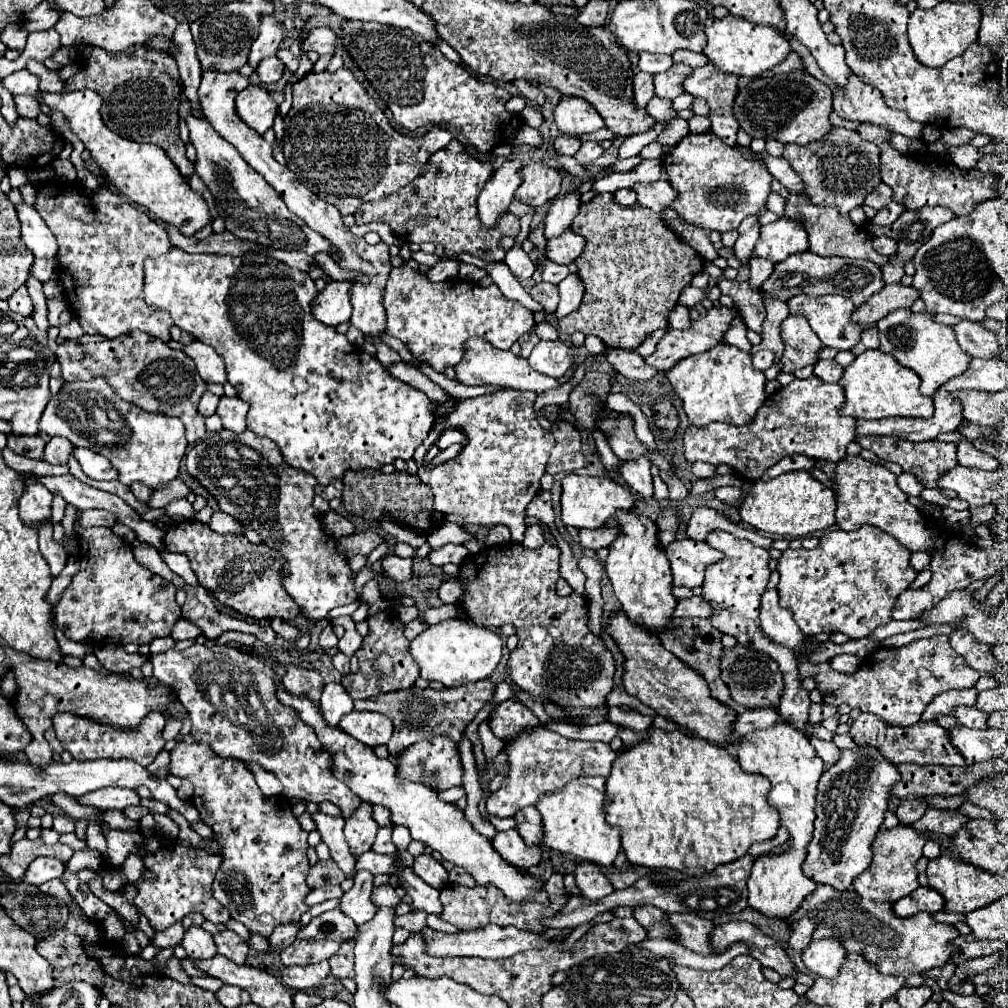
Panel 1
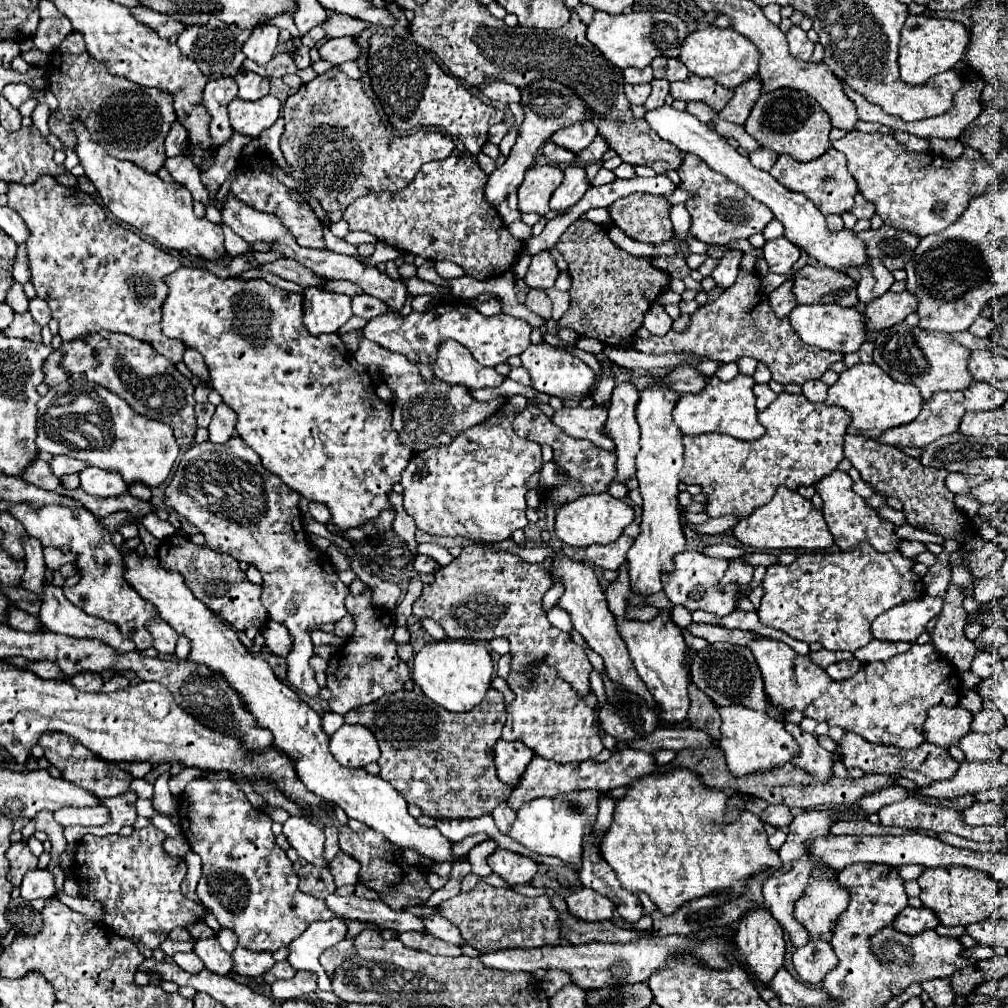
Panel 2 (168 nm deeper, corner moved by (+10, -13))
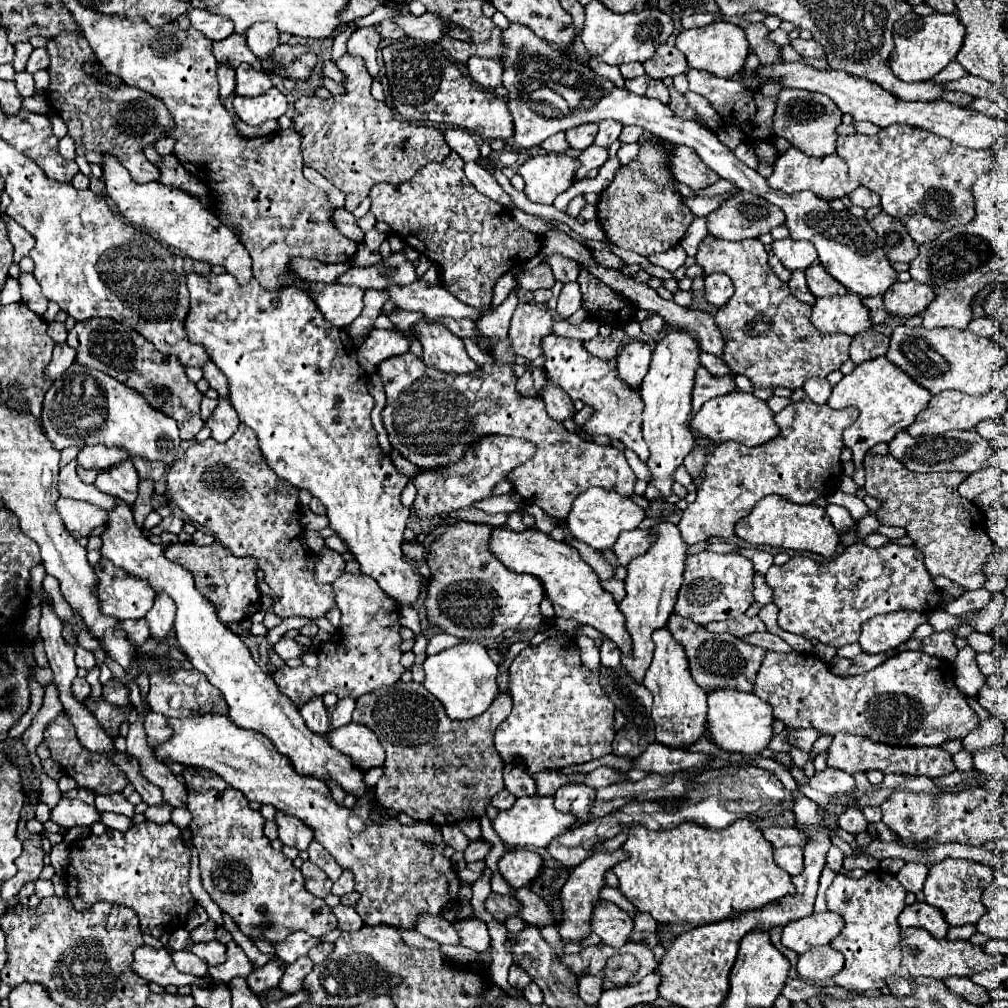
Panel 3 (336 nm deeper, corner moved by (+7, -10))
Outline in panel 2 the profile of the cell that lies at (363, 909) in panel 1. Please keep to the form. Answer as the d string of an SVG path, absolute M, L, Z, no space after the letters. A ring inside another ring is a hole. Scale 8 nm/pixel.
M333 917L331 921L319 921L311 923L303 935L293 939L289 945L291 953L287 961L295 969L309 969L315 971L319 977L319 989L331 991L331 981L325 975L323 967L319 965L319 957L327 947L333 947L335 943L343 941L347 935L347 921L343 917Z

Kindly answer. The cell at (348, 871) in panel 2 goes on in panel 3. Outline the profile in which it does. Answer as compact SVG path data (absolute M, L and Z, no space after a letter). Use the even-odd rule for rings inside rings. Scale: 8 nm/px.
M348 870L348 872L342 872L342 876L334 882L334 886L332 886L332 894L336 894L336 896L344 896L344 894L348 894L348 892L352 892L354 890L354 878L352 878L352 872Z

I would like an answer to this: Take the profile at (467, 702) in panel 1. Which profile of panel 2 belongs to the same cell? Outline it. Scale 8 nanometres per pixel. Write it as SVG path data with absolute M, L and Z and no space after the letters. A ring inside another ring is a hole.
M493 687L487 691L479 707L465 711L463 715L455 715L439 707L437 703L431 703L431 699L427 699L423 693L401 689L397 693L381 697L375 703L351 709L345 715L345 723L359 723L375 733L381 747L381 757L377 761L381 767L379 777L389 781L407 799L407 803L419 805L423 809L423 815L429 815L433 819L481 817L485 813L491 813L499 803L505 803L513 791L503 781L499 781L493 763L493 745L501 737L501 729L505 723L503 695Z

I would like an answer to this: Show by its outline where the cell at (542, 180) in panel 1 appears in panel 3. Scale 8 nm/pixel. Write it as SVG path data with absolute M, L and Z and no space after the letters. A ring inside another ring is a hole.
M566 154L532 156L518 166L518 174L526 180L526 196L538 204L552 204L554 198L566 192L574 182L578 162Z

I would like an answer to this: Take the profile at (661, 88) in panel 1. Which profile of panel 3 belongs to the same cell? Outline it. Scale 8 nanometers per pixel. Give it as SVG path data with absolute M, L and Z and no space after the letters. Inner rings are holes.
M650 80L648 90L646 90L648 98L656 98L662 104L668 104L668 88L662 84L662 80Z

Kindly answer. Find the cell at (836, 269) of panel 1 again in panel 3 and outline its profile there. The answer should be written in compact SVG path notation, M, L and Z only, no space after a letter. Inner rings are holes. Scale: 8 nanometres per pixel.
M814 264L806 270L806 280L808 280L808 288L810 292L820 298L820 296L834 296L834 294L846 294L848 290L836 280L832 278L822 264Z

